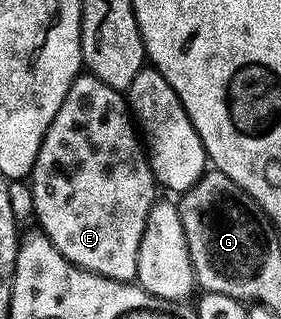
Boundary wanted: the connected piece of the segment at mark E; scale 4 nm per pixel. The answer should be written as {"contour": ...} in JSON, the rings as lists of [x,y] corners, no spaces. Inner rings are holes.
{"contour":[[[91,74],[76,77],[70,94],[44,135],[32,167],[30,187],[34,198],[32,211],[35,223],[40,223],[37,224],[39,231],[48,235],[53,246],[71,264],[110,280],[136,280],[138,252],[148,215],[158,199],[158,185],[127,99],[117,89],[106,86],[106,82]]]}

